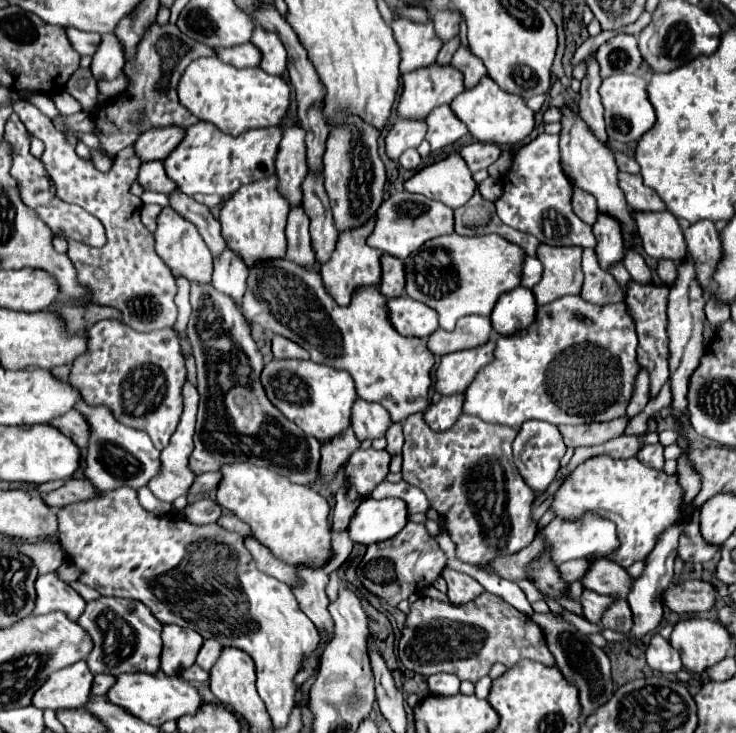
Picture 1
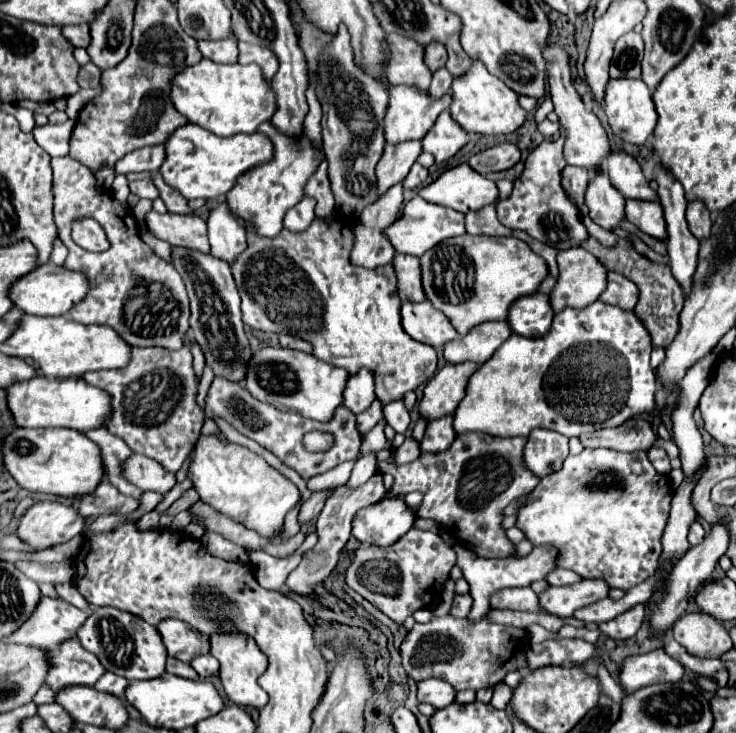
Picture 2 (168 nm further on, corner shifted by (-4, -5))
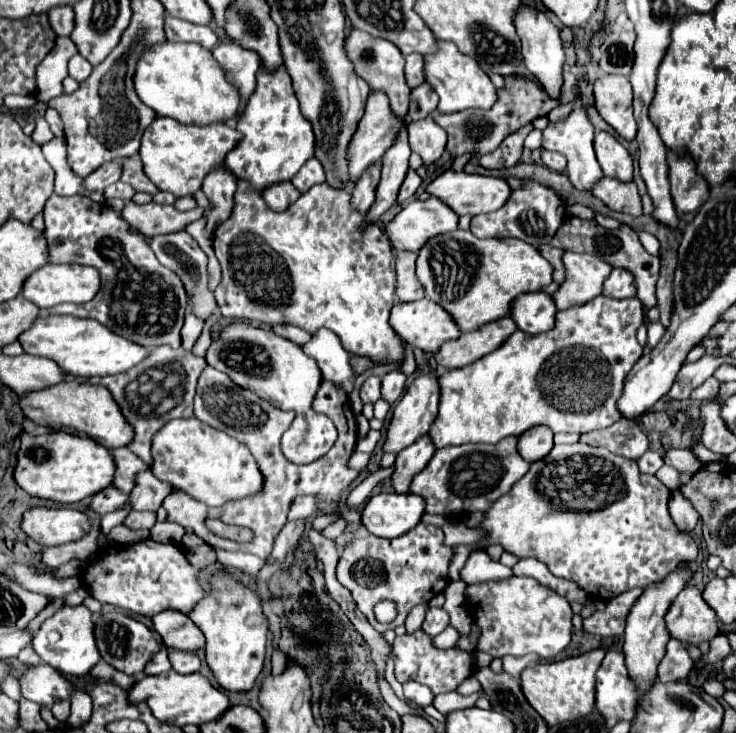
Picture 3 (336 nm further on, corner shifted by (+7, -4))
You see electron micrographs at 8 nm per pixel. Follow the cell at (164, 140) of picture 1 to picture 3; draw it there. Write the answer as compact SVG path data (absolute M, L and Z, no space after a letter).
M110 162L110 164L98 166L88 178L84 178L82 180L82 190L102 192L106 186L118 182L118 178L120 178L120 166L116 166L116 162Z

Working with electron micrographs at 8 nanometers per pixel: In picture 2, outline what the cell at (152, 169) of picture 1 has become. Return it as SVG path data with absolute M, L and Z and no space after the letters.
M149 177L133 181L133 183L129 183L129 187L131 187L131 193L135 193L137 197L145 197L145 199L157 199L159 197L159 189L153 185L153 181Z

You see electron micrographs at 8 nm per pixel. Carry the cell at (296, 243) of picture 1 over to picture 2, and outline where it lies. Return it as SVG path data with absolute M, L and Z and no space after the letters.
M303 197L295 207L291 207L291 211L287 211L285 221L283 221L285 229L289 229L289 231L293 231L293 233L303 233L303 231L307 231L307 227L309 227L309 225L313 223L313 219L315 219L313 209L315 209L315 199Z

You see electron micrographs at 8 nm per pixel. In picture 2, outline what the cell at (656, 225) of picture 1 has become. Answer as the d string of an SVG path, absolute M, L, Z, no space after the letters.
M631 199L625 205L625 217L653 239L667 241L667 223L663 217L663 207L659 203L639 203Z

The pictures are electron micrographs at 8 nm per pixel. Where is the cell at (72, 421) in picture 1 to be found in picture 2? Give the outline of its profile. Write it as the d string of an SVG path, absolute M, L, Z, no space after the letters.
M99 427L99 429L91 429L91 431L85 431L85 437L89 437L101 451L101 459L103 459L103 467L105 467L105 473L107 473L107 479L123 493L123 495L129 495L129 497L135 497L135 499L141 499L143 491L131 483L127 483L123 477L121 477L121 461L127 459L127 455L131 455L133 451L127 447L127 443L109 433L105 427Z

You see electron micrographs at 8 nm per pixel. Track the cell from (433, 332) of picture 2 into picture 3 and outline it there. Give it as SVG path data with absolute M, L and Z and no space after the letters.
M428 298L398 302L390 312L390 326L404 342L426 352L438 352L444 342L462 334L452 316Z

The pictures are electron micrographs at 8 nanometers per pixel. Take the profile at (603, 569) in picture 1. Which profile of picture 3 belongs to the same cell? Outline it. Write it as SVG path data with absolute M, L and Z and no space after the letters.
M510 576L504 580L488 580L478 582L472 586L466 586L466 606L472 614L474 624L480 630L476 650L490 654L492 658L502 658L506 654L510 656L526 656L536 654L540 660L552 660L558 652L562 652L570 644L572 634L572 610L566 598L556 594L554 590L542 586L534 578L528 576Z

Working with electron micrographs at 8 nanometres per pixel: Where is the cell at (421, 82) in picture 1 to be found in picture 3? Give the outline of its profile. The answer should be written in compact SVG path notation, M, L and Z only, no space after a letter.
M380 92L370 94L364 116L348 144L348 172L352 184L370 164L380 160L388 144L392 144L392 138L396 138L396 130L400 130L400 122L392 118L392 110L388 110L388 96Z

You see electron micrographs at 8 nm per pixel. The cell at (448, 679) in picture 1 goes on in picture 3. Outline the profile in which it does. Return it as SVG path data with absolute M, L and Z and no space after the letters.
M404 682L404 698L420 708L432 704L434 700L434 694L426 688L426 686L420 686L418 682Z

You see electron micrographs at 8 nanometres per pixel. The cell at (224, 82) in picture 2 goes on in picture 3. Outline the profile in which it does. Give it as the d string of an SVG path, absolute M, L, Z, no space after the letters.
M160 42L150 46L136 62L134 88L138 98L158 116L174 118L182 124L212 124L232 120L238 112L240 96L228 86L224 72L216 66L212 52L194 42Z

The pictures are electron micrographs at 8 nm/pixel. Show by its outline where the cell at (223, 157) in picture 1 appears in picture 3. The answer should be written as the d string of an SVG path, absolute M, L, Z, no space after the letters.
M158 116L144 130L138 154L142 160L144 174L156 184L156 188L172 192L174 196L180 198L196 194L200 190L204 174L208 174L212 166L218 166L226 158L228 150L236 146L238 140L240 134L222 122L214 122L208 126L186 126L172 118Z

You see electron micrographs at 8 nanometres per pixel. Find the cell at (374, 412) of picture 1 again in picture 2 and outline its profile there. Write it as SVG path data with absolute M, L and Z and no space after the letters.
M359 371L359 375L349 377L343 397L343 405L355 415L367 411L367 407L371 407L371 403L377 399L373 391L373 375L369 371Z

